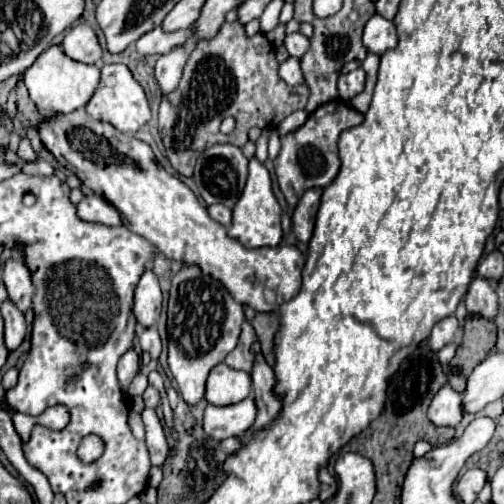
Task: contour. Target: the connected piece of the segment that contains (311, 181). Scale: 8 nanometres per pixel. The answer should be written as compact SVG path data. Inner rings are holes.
M336 99L318 107L314 113L310 113L308 121L300 129L282 137L282 151L274 159L274 171L276 171L280 191L284 193L288 201L288 207L294 209L298 199L308 187L326 187L334 181L340 169L340 159L338 159L340 133L360 125L362 121L364 121L364 115L360 111Z

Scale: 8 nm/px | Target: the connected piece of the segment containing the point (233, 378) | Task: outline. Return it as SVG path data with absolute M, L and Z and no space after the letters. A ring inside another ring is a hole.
M224 363L210 371L206 381L206 401L212 405L232 405L246 399L252 391L250 373L232 369Z

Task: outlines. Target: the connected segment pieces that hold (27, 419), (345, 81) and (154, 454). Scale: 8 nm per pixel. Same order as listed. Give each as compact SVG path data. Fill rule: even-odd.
M14 411L14 413L12 413L12 421L14 421L14 427L16 427L18 435L22 437L22 441L26 441L26 439L30 437L30 429L34 427L36 419L34 419L34 417L30 417L30 415L26 415L26 413Z
M354 69L350 73L344 73L338 77L338 91L340 91L340 97L344 101L350 101L352 97L356 97L358 93L364 91L364 79L366 79L366 73L364 69Z
M144 409L142 419L144 419L144 427L146 427L146 445L150 451L150 461L152 461L152 465L162 467L164 461L168 459L168 441L166 441L162 423L154 409Z

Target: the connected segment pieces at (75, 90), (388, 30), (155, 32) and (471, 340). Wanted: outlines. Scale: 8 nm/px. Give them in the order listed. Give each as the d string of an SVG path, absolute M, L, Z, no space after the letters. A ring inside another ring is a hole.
M52 45L48 47L44 53L40 53L40 57L24 71L24 83L28 87L30 99L36 103L38 113L42 117L50 117L54 111L62 111L62 113L70 113L78 107L84 107L88 103L88 99L92 97L92 93L96 91L100 79L100 69L96 65L86 65L86 63L78 63L74 59L70 59L60 45Z
M372 15L364 27L364 45L370 53L382 55L388 49L394 49L398 43L396 25L380 15Z
M160 27L144 33L140 41L136 41L136 51L140 55L154 55L154 53L168 53L178 41L188 41L192 35L190 29L176 31L176 33L164 33Z
M468 315L464 323L464 337L458 345L454 359L450 361L450 387L456 391L466 389L466 379L470 377L472 369L486 359L486 355L496 345L496 325L476 315Z

